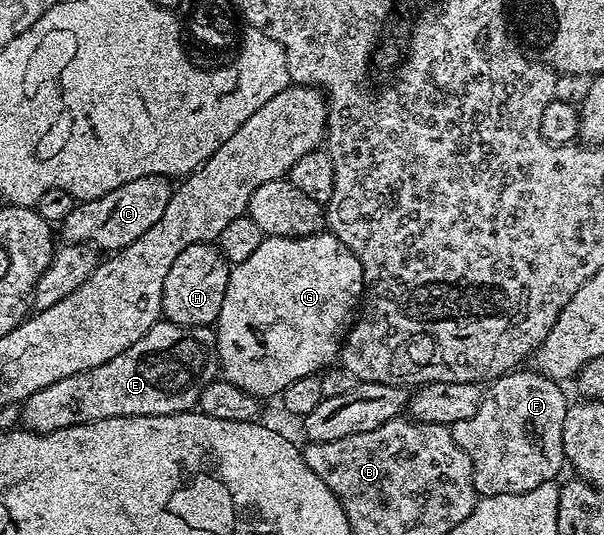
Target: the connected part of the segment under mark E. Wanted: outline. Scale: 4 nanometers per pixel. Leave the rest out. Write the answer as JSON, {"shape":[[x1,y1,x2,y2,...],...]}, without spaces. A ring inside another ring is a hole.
{"shape":[[159,321,136,341,129,349,124,349,120,357,112,357,104,365,96,365,96,369,88,369,84,373,76,373,72,377,64,377,64,381,56,381,56,385,48,385,21,404,21,426,27,431,37,431,46,435,49,431,64,429,74,423,95,423,101,419,112,417,140,417,141,415,175,415,181,411,193,411,198,406,200,397,209,383,219,378,218,365,218,333,213,326,185,327,169,321]]}

